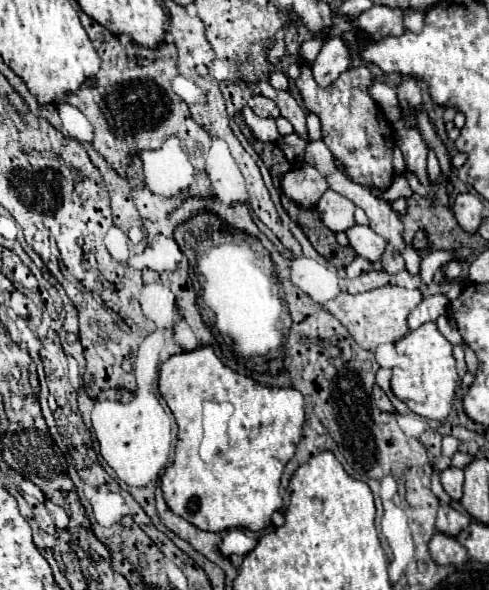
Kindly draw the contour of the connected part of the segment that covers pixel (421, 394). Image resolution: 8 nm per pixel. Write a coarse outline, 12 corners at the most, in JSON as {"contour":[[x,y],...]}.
{"contour":[[428,322],[398,340],[390,386],[444,422],[458,388],[452,344]]}

